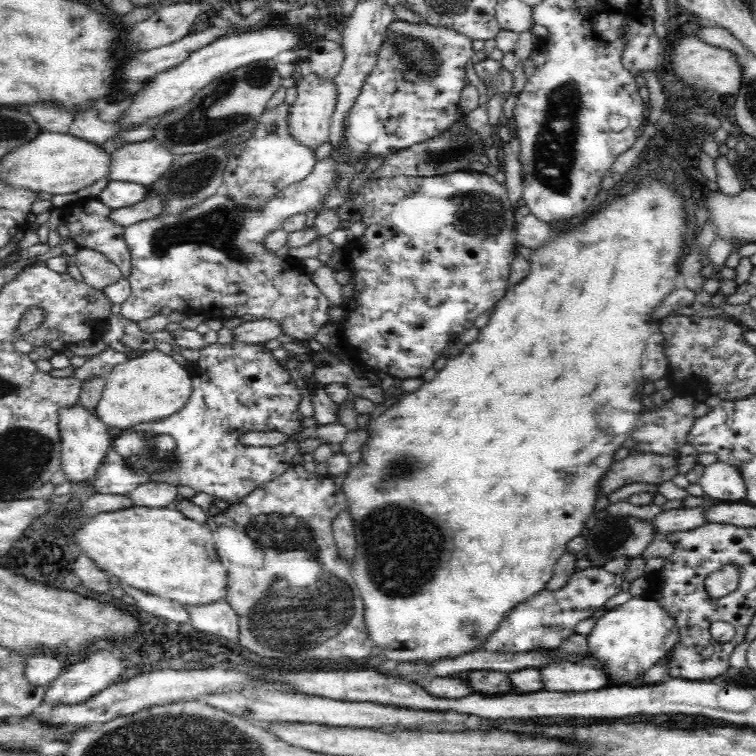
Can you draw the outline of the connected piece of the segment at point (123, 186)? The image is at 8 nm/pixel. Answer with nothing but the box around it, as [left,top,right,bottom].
[98,180,150,209]

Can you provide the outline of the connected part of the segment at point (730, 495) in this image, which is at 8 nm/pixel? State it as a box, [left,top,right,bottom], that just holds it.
[699,460,747,502]

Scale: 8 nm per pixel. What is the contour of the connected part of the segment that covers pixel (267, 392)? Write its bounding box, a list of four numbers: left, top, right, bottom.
[92,339,307,505]

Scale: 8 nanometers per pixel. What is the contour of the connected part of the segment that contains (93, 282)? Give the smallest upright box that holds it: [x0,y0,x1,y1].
[75,248,122,290]

